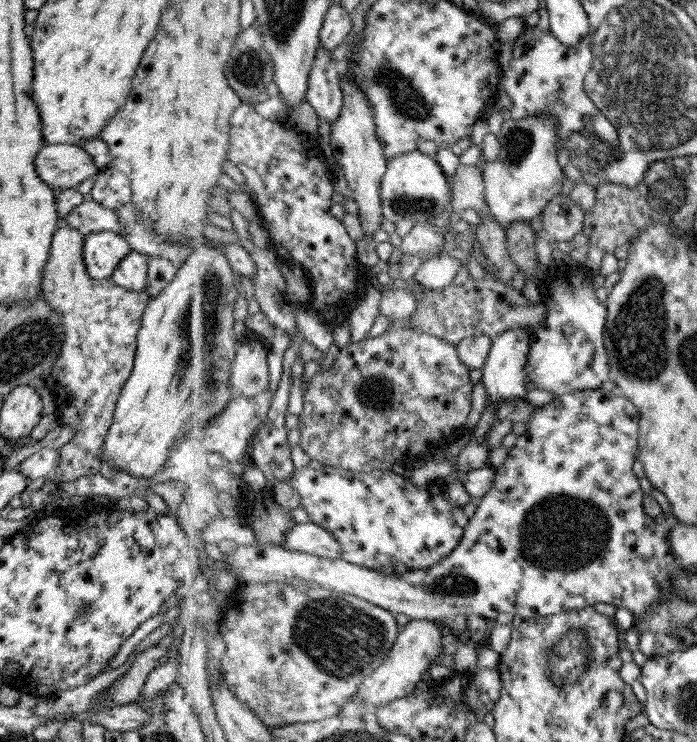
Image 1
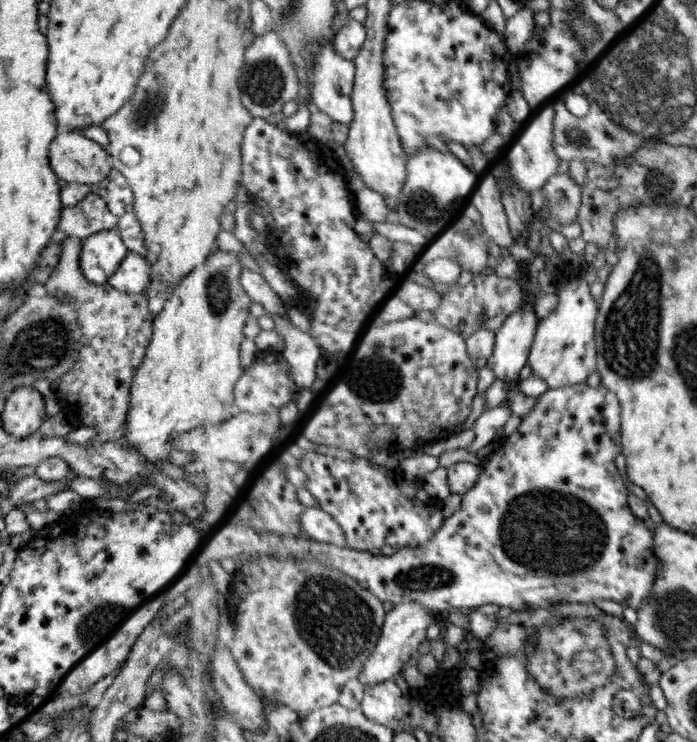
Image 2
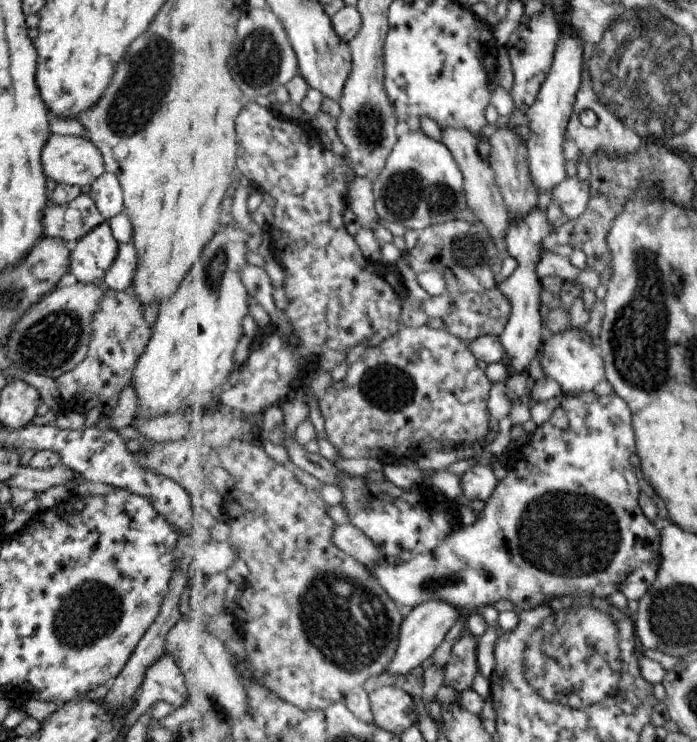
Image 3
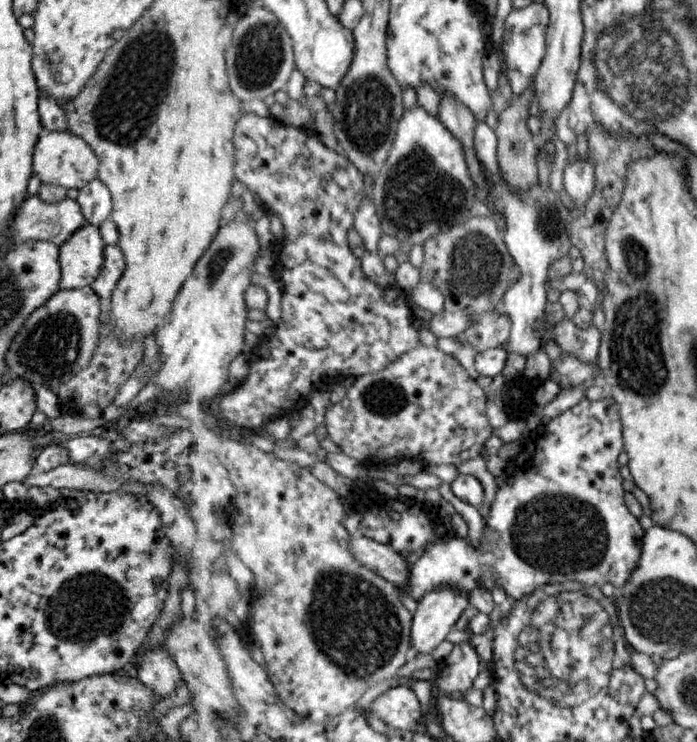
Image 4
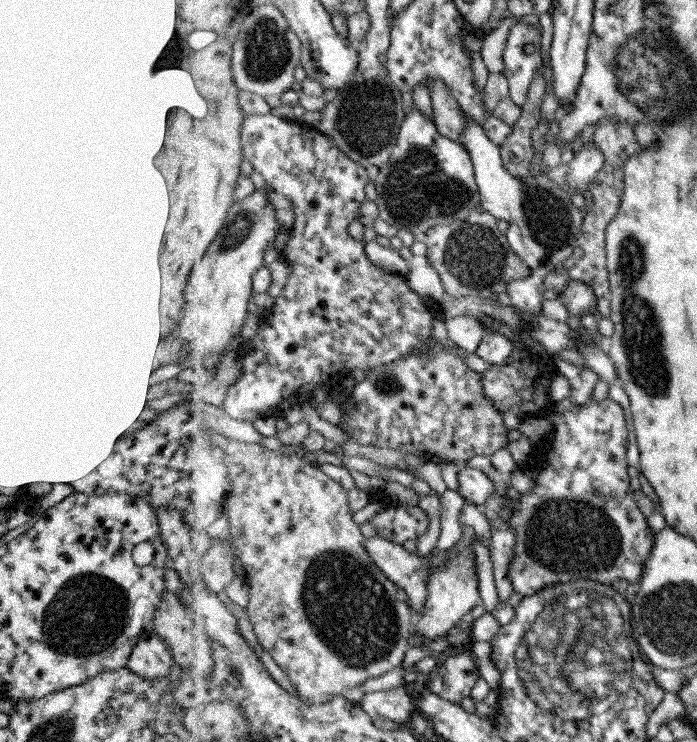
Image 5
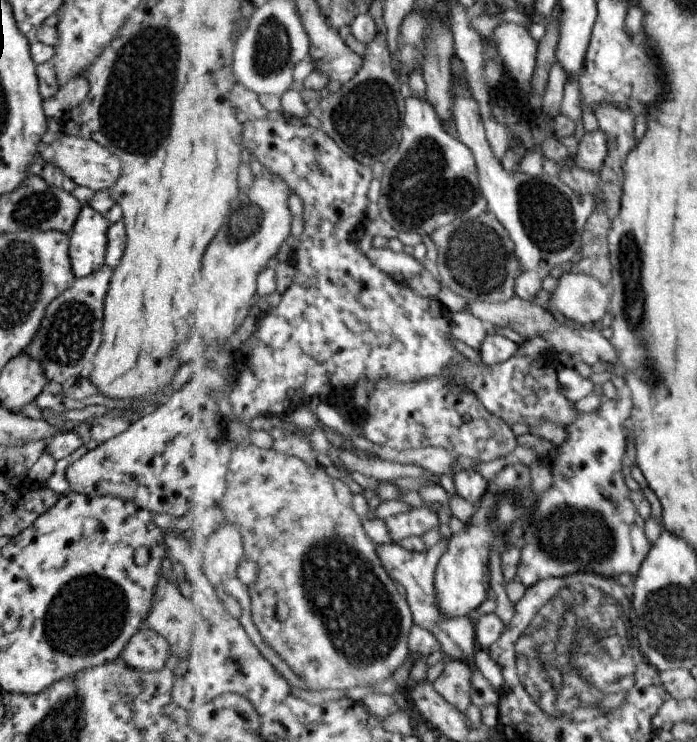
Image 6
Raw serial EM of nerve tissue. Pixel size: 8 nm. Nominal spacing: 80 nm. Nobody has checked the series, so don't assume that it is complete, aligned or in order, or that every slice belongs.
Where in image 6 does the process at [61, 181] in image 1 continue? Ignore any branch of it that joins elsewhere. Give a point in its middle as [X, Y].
[88, 165]

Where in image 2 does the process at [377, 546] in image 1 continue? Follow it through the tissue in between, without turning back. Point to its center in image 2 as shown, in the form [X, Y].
[373, 507]

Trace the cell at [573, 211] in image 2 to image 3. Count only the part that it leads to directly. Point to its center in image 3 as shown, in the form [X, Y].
[574, 196]

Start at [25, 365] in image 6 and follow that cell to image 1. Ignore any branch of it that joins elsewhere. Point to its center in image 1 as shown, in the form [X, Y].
[20, 412]

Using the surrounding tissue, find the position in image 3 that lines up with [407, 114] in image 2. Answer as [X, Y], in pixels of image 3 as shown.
[395, 104]

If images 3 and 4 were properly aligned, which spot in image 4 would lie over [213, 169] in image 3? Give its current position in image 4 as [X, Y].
[207, 179]

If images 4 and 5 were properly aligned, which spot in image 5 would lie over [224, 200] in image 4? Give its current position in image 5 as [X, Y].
[230, 188]

